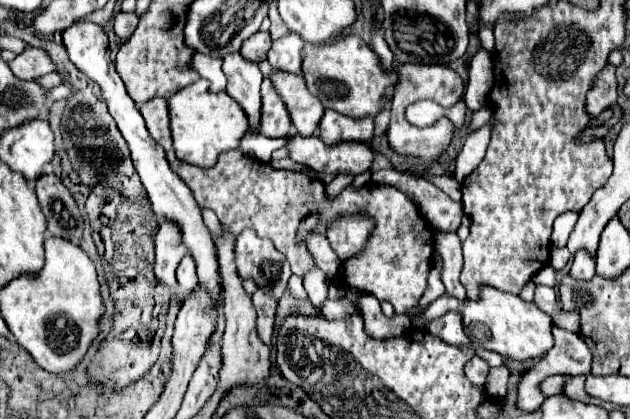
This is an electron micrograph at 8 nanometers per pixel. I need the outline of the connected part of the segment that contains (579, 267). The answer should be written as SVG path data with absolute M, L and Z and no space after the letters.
M579 250L573 256L573 264L571 264L569 276L573 280L591 280L595 276L595 260L587 252Z

